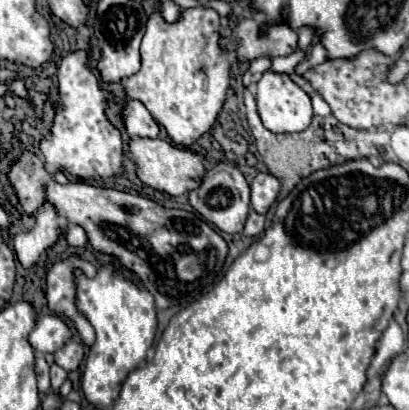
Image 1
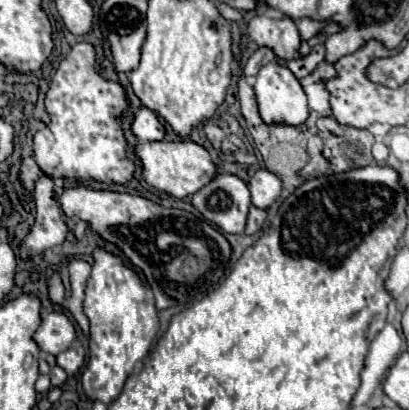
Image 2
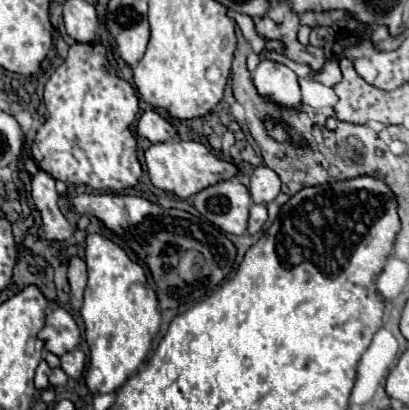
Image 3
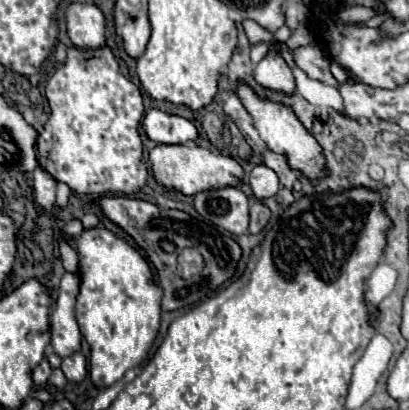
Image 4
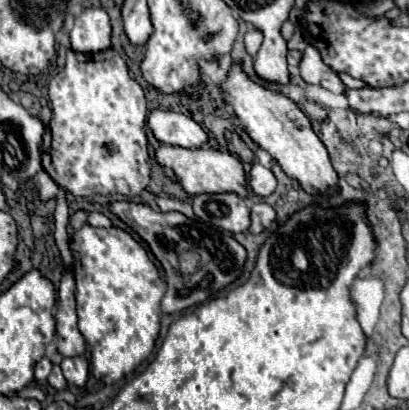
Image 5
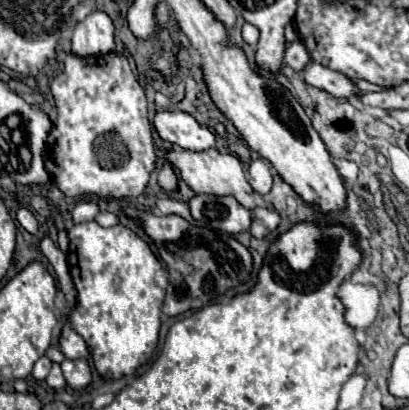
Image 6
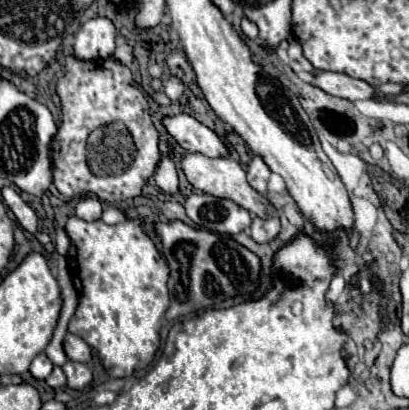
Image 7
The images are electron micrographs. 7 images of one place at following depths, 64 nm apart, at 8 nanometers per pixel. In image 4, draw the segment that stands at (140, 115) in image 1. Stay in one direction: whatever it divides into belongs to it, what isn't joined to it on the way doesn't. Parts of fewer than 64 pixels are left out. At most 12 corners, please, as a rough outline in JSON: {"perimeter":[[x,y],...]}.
{"perimeter":[[146,112],[142,130],[162,144],[198,138],[196,126],[182,116]]}

